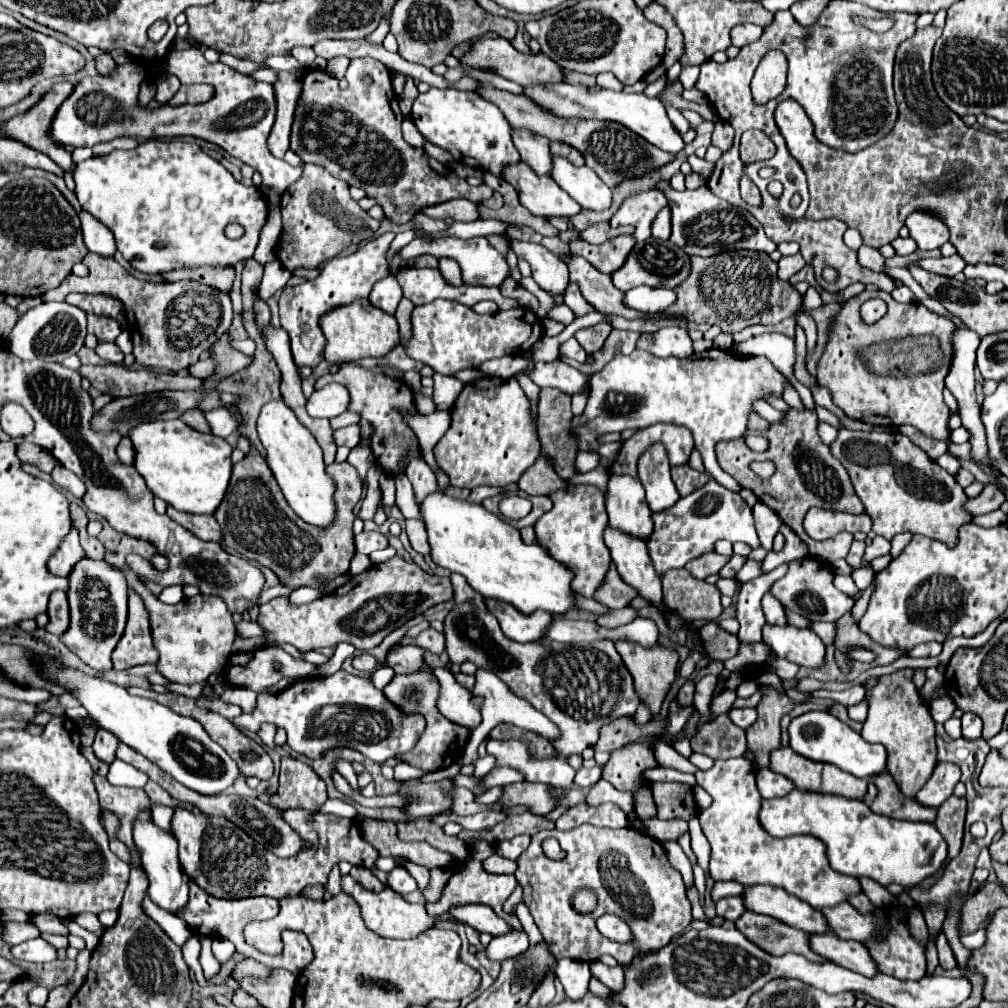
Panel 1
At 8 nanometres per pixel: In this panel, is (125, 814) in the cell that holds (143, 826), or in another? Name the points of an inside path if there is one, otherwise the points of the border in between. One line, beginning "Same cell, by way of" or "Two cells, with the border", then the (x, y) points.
Two cells, with the border (139, 865), (140, 854), (139, 851), (136, 849), (135, 843), (133, 842), (134, 817), (139, 812), (141, 812), (142, 809), (148, 807), (151, 808)

